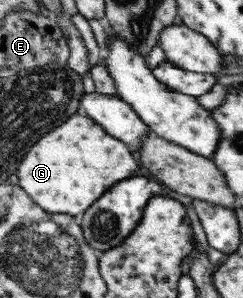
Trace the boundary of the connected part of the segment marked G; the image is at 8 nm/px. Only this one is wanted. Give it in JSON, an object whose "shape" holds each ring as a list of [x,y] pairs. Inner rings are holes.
{"shape":[[[81,113],[72,114],[61,126],[49,132],[47,136],[43,136],[23,158],[17,177],[20,180],[19,185],[34,199],[34,203],[38,203],[46,211],[55,214],[69,214],[78,219],[113,184],[135,176],[133,172],[140,168],[137,154],[126,142],[109,134],[94,118]]]}

